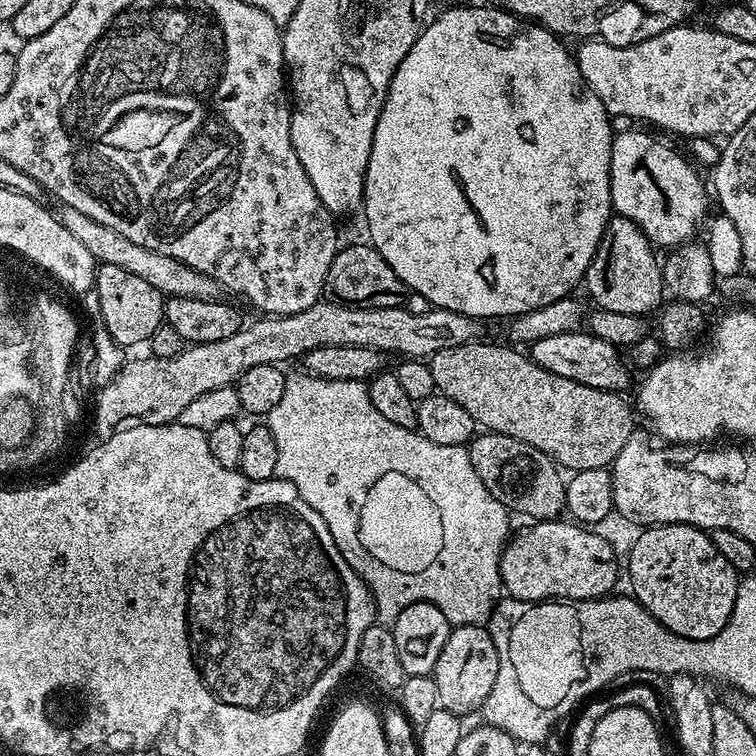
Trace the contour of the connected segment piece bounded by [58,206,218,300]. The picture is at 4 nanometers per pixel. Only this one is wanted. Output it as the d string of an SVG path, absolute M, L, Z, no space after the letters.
M62 206L59 209L58 218L61 220L66 230L74 236L89 250L92 257L97 263L119 266L122 270L127 270L130 274L135 274L138 278L145 279L154 286L163 296L176 296L188 298L202 298L203 300L213 299L218 292L216 280L200 271L194 270L193 267L186 266L185 263L178 262L176 258L170 255L158 254L157 251L146 250L144 246L138 246L137 243L131 242L128 238L118 234L108 226L100 222L95 222L92 218L82 214L81 211L73 207Z

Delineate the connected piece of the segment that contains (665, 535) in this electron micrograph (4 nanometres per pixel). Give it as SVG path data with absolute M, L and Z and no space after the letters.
M657 524L641 532L628 552L631 595L674 634L691 640L714 638L734 610L738 583L734 566L718 554L711 535L693 524Z

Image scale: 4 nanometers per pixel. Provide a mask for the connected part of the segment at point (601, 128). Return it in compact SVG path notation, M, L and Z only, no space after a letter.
M485 6L485 8L448 8L441 16L434 16L420 29L420 36L414 42L414 46L410 46L410 54L406 54L406 58L402 58L402 62L388 87L388 93L378 118L378 126L374 130L370 162L366 166L366 174L364 175L364 202L362 205L364 220L368 223L369 237L367 236L367 239L372 247L378 250L378 254L382 254L382 258L386 258L386 262L390 262L394 274L398 274L398 278L402 278L405 286L411 291L422 294L422 298L426 298L433 308L454 310L458 314L466 314L473 318L485 318L484 316L511 318L513 316L521 316L530 310L538 310L542 306L550 306L550 302L558 302L564 296L571 296L577 291L576 287L581 287L590 262L598 250L598 242L606 230L608 221L614 215L612 195L610 194L610 154L612 153L614 133L610 114L602 106L598 94L594 94L594 90L590 90L586 78L582 78L580 68L576 64L575 55L570 51L570 48L568 52L567 46L564 45L567 43L561 37L552 33L549 28L543 28L535 22L521 20L519 16L515 16L512 12L503 12L501 8L491 6Z

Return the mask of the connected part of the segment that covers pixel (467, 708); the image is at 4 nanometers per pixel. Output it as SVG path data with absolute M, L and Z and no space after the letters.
M461 624L453 627L446 638L446 646L442 646L442 654L438 654L438 662L430 675L438 685L438 705L450 710L455 716L467 717L467 712L483 709L490 690L494 690L494 678L498 678L498 650L494 646L492 636L487 627L478 624Z

